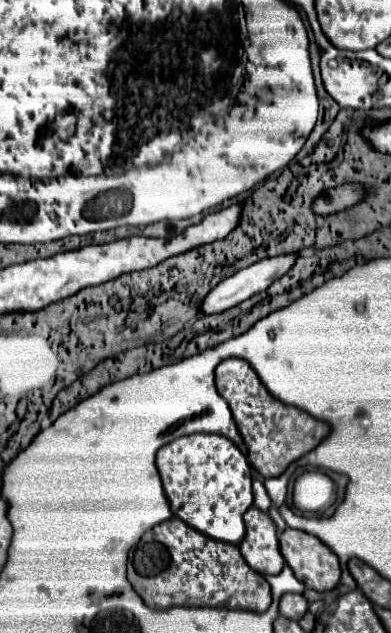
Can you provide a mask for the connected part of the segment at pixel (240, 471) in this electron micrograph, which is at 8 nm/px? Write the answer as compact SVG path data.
M189 434L185 438L177 438L169 444L165 444L157 452L157 468L161 474L165 496L177 518L181 518L191 528L195 528L215 540L223 540L229 544L239 544L243 540L243 536L245 536L243 514L253 504L251 468L249 468L247 458L229 438L223 438L219 434Z

